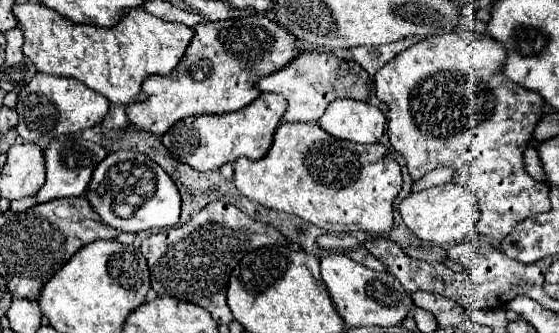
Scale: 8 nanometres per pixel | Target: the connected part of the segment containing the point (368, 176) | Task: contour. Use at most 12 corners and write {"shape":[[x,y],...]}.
{"shape":[[281,123],[235,187],[331,233],[389,233],[399,163]]}

